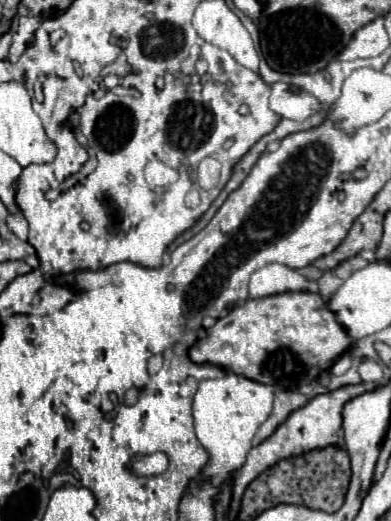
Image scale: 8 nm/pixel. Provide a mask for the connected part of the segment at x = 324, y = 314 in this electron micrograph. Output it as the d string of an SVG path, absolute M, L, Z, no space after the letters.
M283 292L267 298L249 298L243 304L237 304L229 310L227 316L219 318L215 326L207 330L205 338L199 338L189 348L189 358L195 364L213 364L227 372L247 376L249 380L261 384L273 384L279 388L297 388L309 384L317 378L329 364L351 344L351 338L337 324L335 314L327 308L327 302L315 292Z

